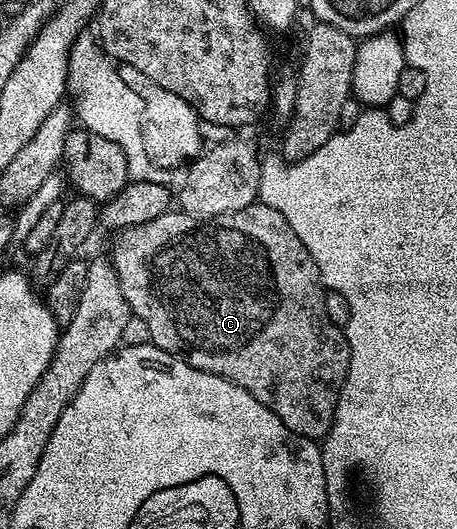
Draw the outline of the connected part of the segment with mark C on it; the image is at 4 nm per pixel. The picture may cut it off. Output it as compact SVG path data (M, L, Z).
M258 202L245 206L245 210L237 210L233 214L221 214L212 220L198 220L182 210L169 210L153 222L145 222L136 228L125 228L118 233L115 245L111 248L109 259L115 268L117 278L121 282L121 292L125 302L131 308L131 315L141 318L145 326L149 326L151 343L156 344L161 350L165 350L174 356L180 356L186 364L192 364L197 370L208 372L214 376L225 378L253 394L261 406L269 406L289 430L293 430L298 436L304 436L310 440L319 442L326 436L335 417L335 407L339 401L339 391L347 377L349 370L349 346L347 334L342 328L338 328L333 322L329 322L329 314L325 314L325 298L327 292L317 262L309 250L293 234L289 222L273 206L265 206Z

